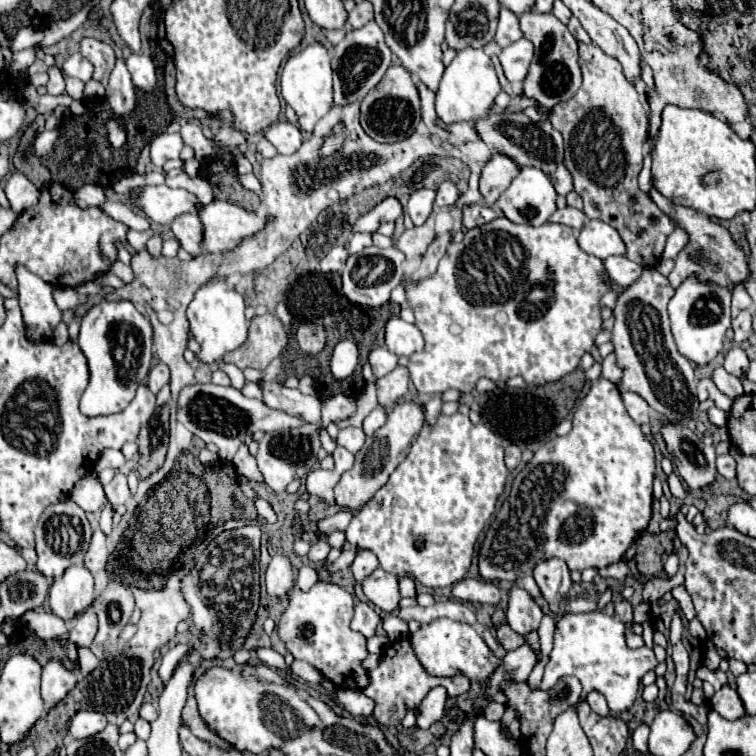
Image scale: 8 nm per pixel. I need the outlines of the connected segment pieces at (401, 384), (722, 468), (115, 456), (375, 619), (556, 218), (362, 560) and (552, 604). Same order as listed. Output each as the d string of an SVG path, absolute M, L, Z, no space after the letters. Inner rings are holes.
M397 366L393 372L377 380L377 398L381 406L393 406L409 390L409 370Z
M731 454L717 456L717 472L727 480L735 478L735 458Z
M105 450L99 456L99 462L97 462L95 470L97 472L101 472L103 468L115 468L115 470L119 470L123 464L125 464L125 458L123 458L123 454L119 450Z
M359 602L355 606L355 616L351 620L351 630L361 632L365 638L371 638L375 634L377 624L381 622L381 616L365 602Z
M563 206L563 208L557 208L557 210L549 216L549 222L567 224L567 226L571 226L573 230L581 230L583 224L585 224L585 214L579 212L579 210L575 210L575 208Z
M361 550L355 558L355 562L351 564L351 570L353 570L353 576L357 582L363 582L375 568L379 566L379 560L377 556L371 552L371 550Z
M555 558L543 560L535 566L533 576L535 576L535 582L537 582L541 594L547 598L549 608L557 610L561 598L569 592L571 584L573 584L565 560L555 560Z

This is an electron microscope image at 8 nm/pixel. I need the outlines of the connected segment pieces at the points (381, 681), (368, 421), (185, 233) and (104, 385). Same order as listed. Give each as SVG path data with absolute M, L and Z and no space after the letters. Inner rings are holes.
M405 638L405 640L393 642L391 646L385 648L385 652L381 656L381 664L373 672L369 672L369 684L363 692L377 702L377 708L375 708L377 722L383 726L395 726L405 716L405 710L415 710L433 686L445 686L449 692L449 698L455 698L459 694L469 692L471 682L465 676L417 680L417 656L415 656L415 650L411 648L411 640Z
M375 408L365 420L363 420L363 432L367 434L367 436L371 436L377 428L381 428L383 424L385 424L385 412L381 410L381 408Z
M181 214L171 224L173 234L181 242L181 248L185 248L191 256L199 256L203 252L203 246L199 240L203 240L203 226L199 224L197 214Z
M101 300L97 304L93 304L81 322L81 332L79 332L79 346L83 350L83 354L87 356L89 362L89 372L91 372L91 380L89 386L81 398L81 412L85 416L97 416L97 414L115 414L119 410L123 410L131 398L135 396L135 390L141 382L145 382L147 372L151 368L151 348L153 348L153 328L151 322L147 320L147 316L143 316L129 300ZM117 324L131 324L141 332L141 358L139 358L139 366L135 370L135 376L127 382L121 380L119 376L119 368L117 362L113 358L113 348L115 348L115 326Z

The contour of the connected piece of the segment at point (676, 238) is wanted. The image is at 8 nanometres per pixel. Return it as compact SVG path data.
M675 228L673 234L667 238L667 248L663 252L663 258L675 258L685 246L687 246L687 232L683 232L683 228Z

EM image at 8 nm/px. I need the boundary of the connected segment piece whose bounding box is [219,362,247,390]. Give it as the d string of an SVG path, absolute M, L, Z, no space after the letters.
M219 362L219 366L221 366L223 372L227 372L227 376L231 378L231 384L233 384L237 390L241 390L241 388L247 384L243 372L241 372L237 366L233 366L233 364L225 364L225 362Z

